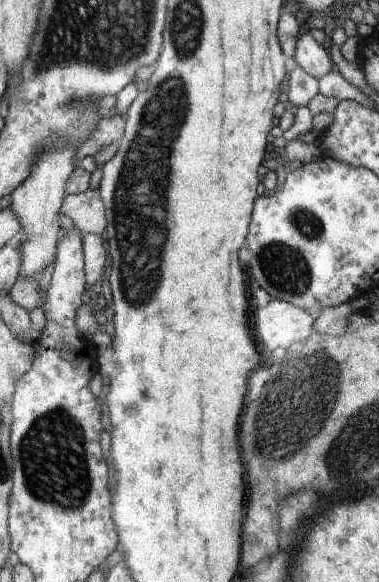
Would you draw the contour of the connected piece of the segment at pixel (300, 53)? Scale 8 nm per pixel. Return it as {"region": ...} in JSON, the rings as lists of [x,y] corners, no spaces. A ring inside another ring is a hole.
{"region":[[[308,33],[298,38],[294,58],[298,66],[317,80],[335,70],[327,45],[320,45]]]}

